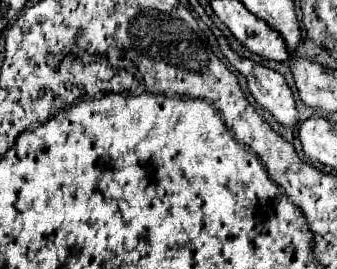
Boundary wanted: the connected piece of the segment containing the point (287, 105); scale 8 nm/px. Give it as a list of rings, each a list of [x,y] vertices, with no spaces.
[[[211,24],[211,30],[215,32],[217,40],[219,40],[219,46],[221,46],[221,52],[223,56],[231,62],[231,66],[245,76],[247,80],[247,88],[249,92],[253,94],[255,102],[269,110],[273,114],[273,118],[283,124],[283,126],[295,126],[297,124],[297,108],[295,108],[295,98],[293,98],[293,92],[291,88],[287,86],[285,78],[267,68],[267,66],[261,66],[249,58],[243,58],[239,56],[227,42],[227,38],[221,34],[221,30],[217,30],[213,24]]]

